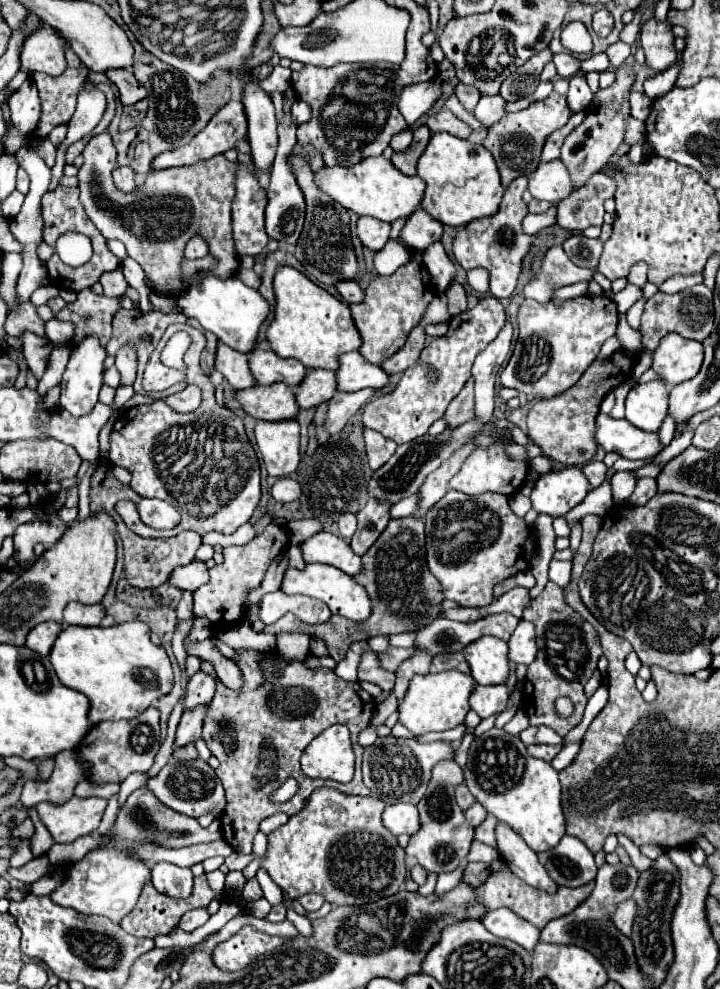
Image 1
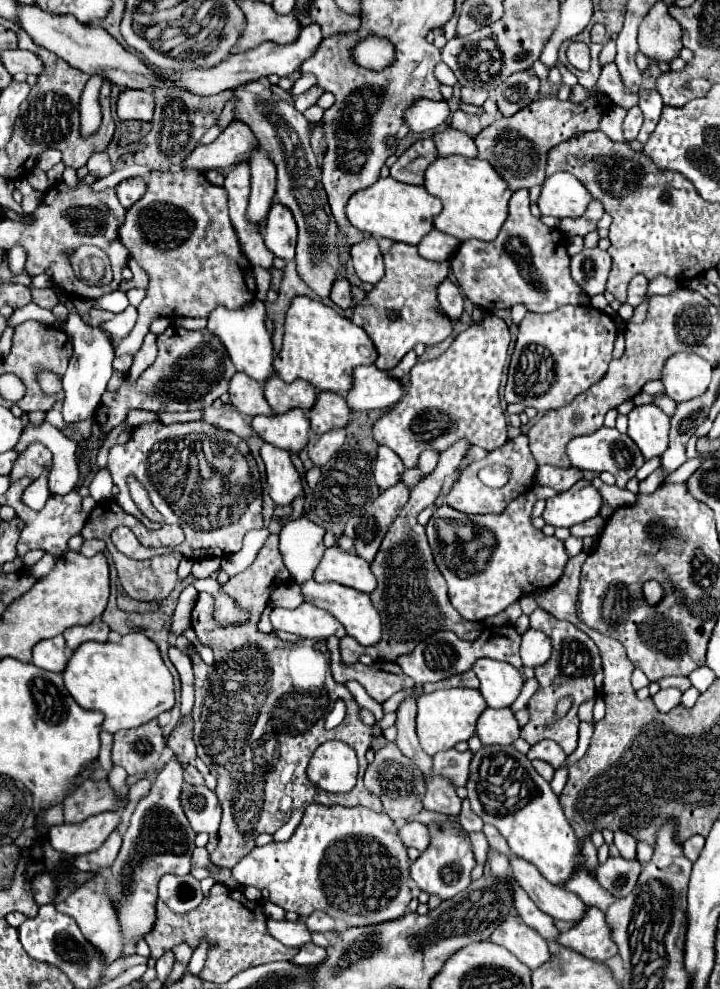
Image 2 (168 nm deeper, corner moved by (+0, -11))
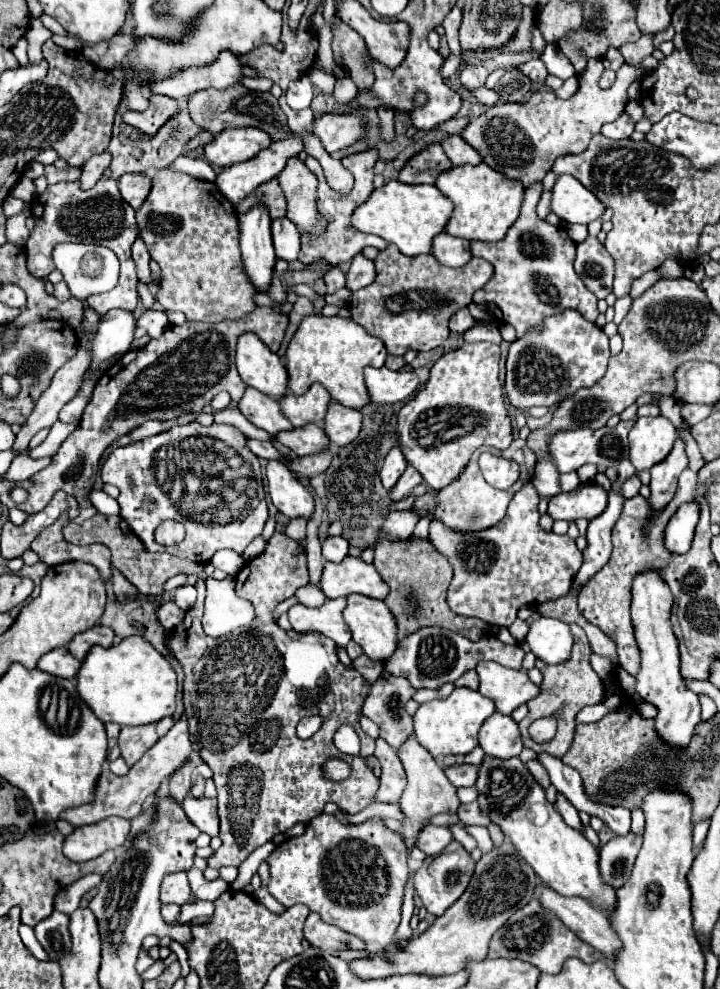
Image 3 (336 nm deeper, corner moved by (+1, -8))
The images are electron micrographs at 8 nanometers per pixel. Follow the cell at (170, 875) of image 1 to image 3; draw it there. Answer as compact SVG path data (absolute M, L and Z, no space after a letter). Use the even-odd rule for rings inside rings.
M185 872L167 874L161 884L161 902L163 904L185 904L191 896L191 886Z

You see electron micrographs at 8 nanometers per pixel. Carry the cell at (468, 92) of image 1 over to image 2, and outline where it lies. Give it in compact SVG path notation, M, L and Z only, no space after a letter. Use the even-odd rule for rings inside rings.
M462 89L462 95L460 95L460 101L462 103L468 103L468 105L476 105L476 107L482 107L484 101L488 99L488 93L482 93L482 91L474 91L474 89Z

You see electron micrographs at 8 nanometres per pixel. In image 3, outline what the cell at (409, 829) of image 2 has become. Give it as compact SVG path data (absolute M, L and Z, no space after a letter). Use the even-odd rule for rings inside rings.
M429 824L425 832L421 832L421 838L417 838L417 848L421 848L427 856L437 856L449 846L449 842L453 842L449 828Z

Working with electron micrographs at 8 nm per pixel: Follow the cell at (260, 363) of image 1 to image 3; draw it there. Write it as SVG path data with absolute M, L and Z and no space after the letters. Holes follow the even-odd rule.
M311 386L303 396L287 394L279 400L281 412L293 422L295 428L303 428L307 424L323 426L329 402L329 392L323 386Z

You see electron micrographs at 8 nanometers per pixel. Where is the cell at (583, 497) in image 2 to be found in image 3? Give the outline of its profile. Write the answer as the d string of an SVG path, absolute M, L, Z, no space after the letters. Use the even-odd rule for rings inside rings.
M581 484L573 492L557 494L549 500L549 516L553 520L593 520L607 508L607 490L599 484Z

